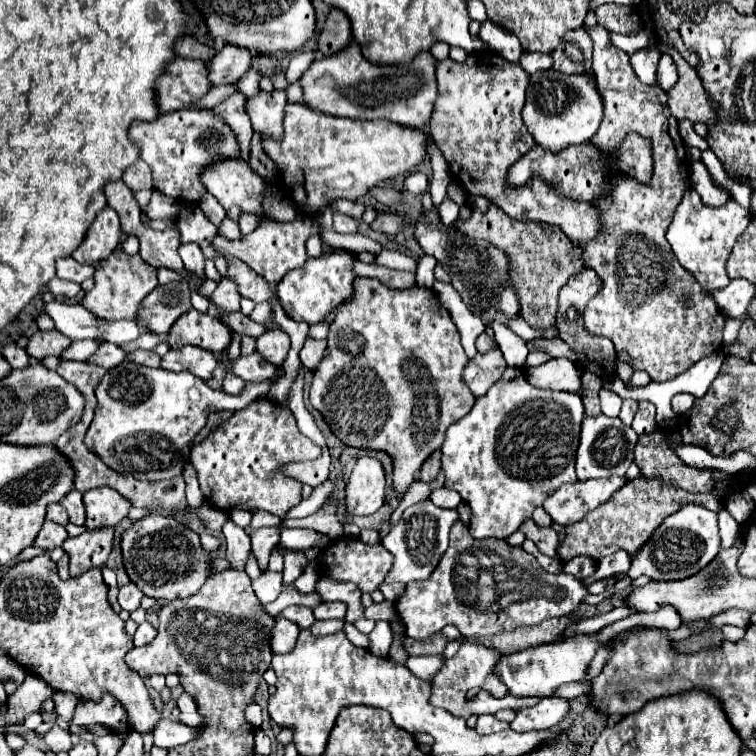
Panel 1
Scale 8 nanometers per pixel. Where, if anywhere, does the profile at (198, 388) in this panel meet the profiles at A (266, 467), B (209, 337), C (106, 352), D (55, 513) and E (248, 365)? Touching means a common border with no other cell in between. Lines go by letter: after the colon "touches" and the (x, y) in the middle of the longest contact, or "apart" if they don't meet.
A: touches (250, 402)
B: apart
C: touches (116, 367)
D: apart
E: touches (259, 382)

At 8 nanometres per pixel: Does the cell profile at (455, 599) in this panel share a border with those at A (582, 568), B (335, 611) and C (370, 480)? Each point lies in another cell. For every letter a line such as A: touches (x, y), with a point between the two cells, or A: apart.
A: touches (572, 574)
B: apart
C: apart

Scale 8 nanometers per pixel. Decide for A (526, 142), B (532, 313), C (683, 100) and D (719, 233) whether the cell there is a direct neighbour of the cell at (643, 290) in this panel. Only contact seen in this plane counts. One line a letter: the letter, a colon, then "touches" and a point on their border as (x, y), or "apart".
A: touches (601, 225)
B: touches (582, 256)
C: touches (669, 108)
D: touches (673, 251)

